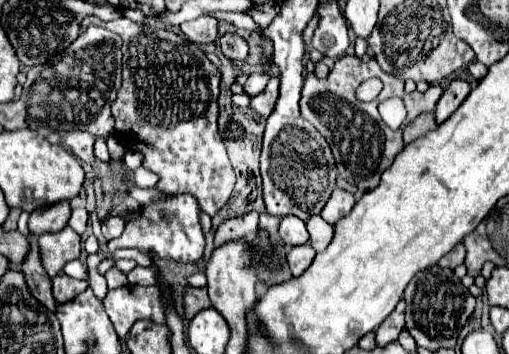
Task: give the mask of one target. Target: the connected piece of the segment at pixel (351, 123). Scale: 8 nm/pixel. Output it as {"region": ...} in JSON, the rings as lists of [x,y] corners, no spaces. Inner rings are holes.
{"region":[[[344,55],[336,61],[334,69],[330,71],[330,75],[326,79],[318,79],[314,73],[308,73],[308,77],[304,81],[304,89],[302,89],[300,113],[328,141],[328,145],[334,153],[334,159],[336,159],[338,175],[342,179],[346,179],[348,183],[356,185],[362,193],[368,193],[378,185],[382,171],[388,169],[392,165],[394,157],[404,149],[402,127],[394,131],[386,123],[382,123],[382,119],[378,115],[378,103],[384,101],[384,99],[390,99],[390,97],[404,99],[404,105],[406,105],[406,111],[408,111],[408,117],[406,117],[404,125],[408,125],[420,113],[434,111],[440,95],[442,95],[440,85],[430,85],[430,89],[426,93],[414,91],[414,93],[406,95],[404,93],[404,81],[382,73],[374,59],[364,63],[356,55]],[[372,77],[378,77],[384,83],[380,95],[374,101],[368,101],[368,103],[358,101],[356,99],[358,85],[364,83],[366,79],[372,79]]]}

